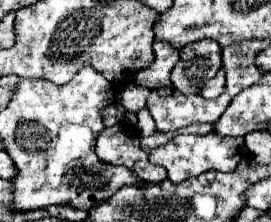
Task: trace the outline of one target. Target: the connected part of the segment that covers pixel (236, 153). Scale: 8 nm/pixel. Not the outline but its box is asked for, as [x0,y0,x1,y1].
[149,133,247,183]

